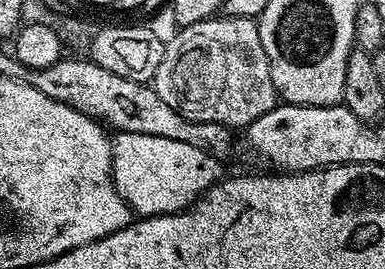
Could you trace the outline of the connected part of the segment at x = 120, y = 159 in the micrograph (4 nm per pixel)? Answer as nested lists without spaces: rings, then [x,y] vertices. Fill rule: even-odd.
[[[121,131],[112,139],[112,180],[120,196],[128,202],[129,207],[140,217],[173,215],[174,213],[184,211],[186,208],[191,207],[204,192],[209,191],[215,183],[220,182],[222,178],[220,167],[222,167],[221,160],[216,159],[210,153],[202,153],[202,149],[194,149],[194,145],[185,145],[183,141],[170,141],[170,137],[150,137],[150,133],[126,133],[125,131]]]

